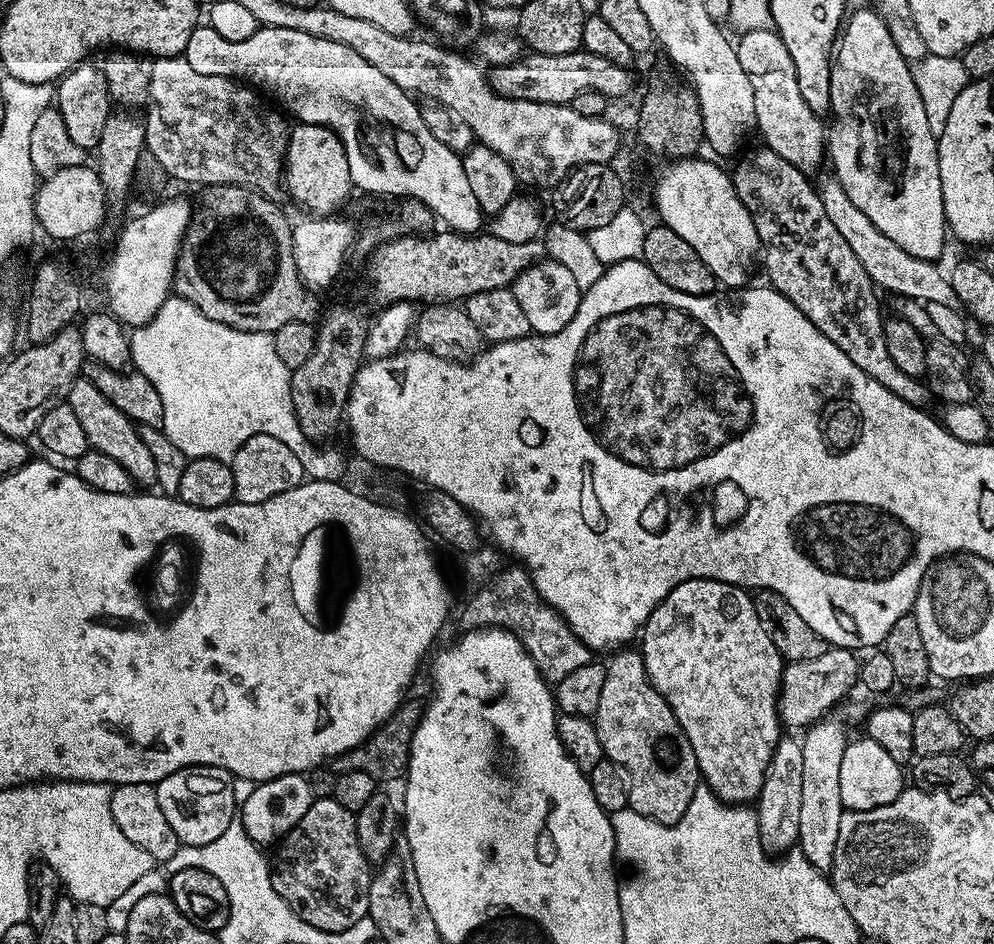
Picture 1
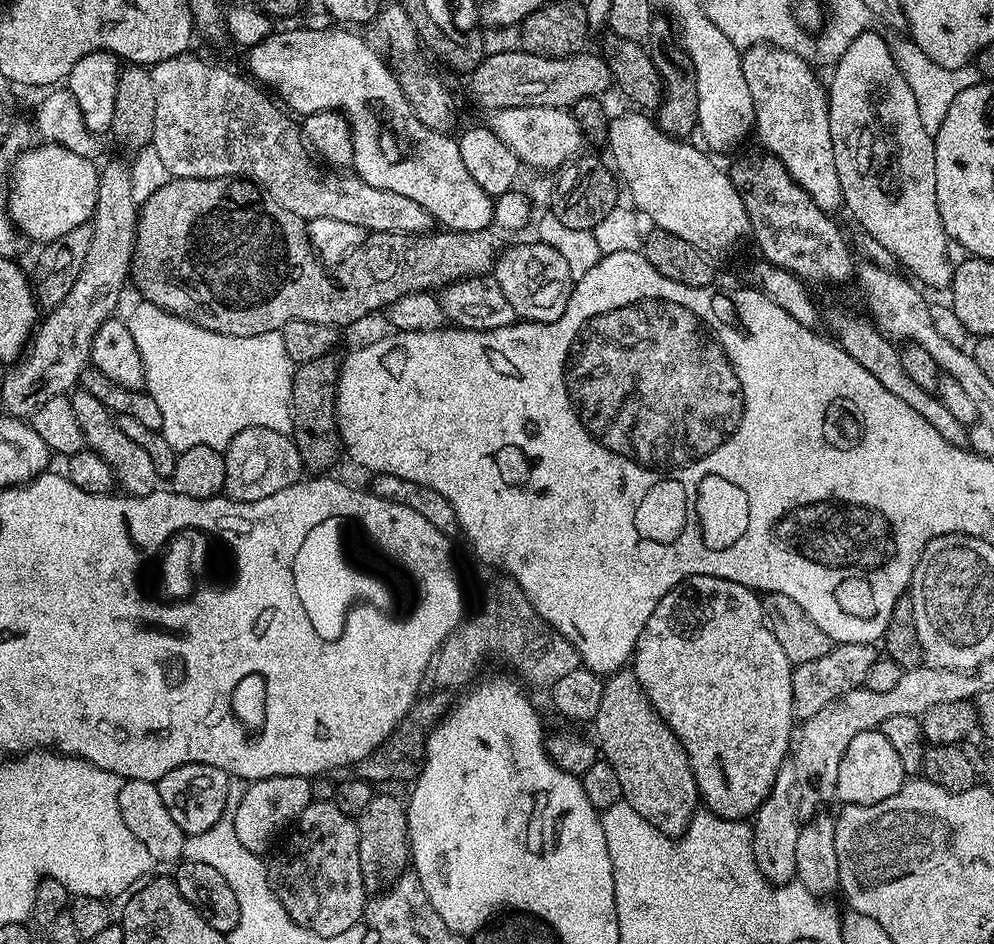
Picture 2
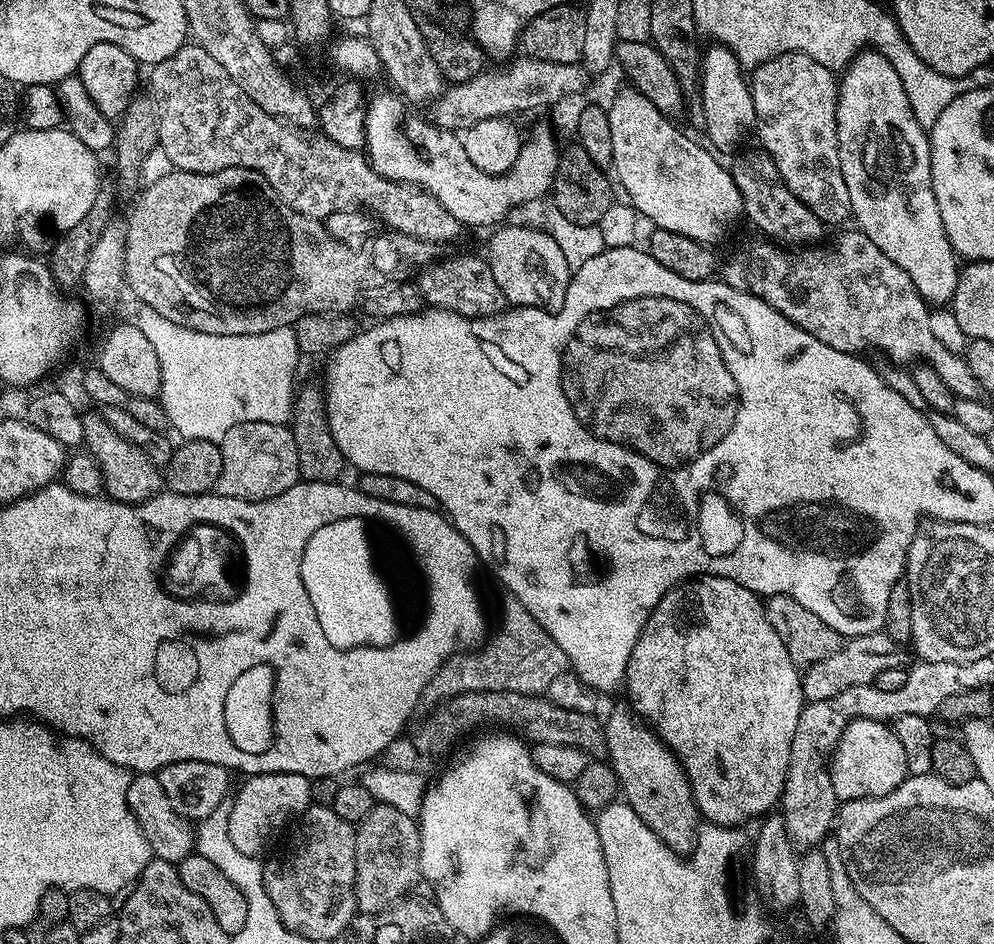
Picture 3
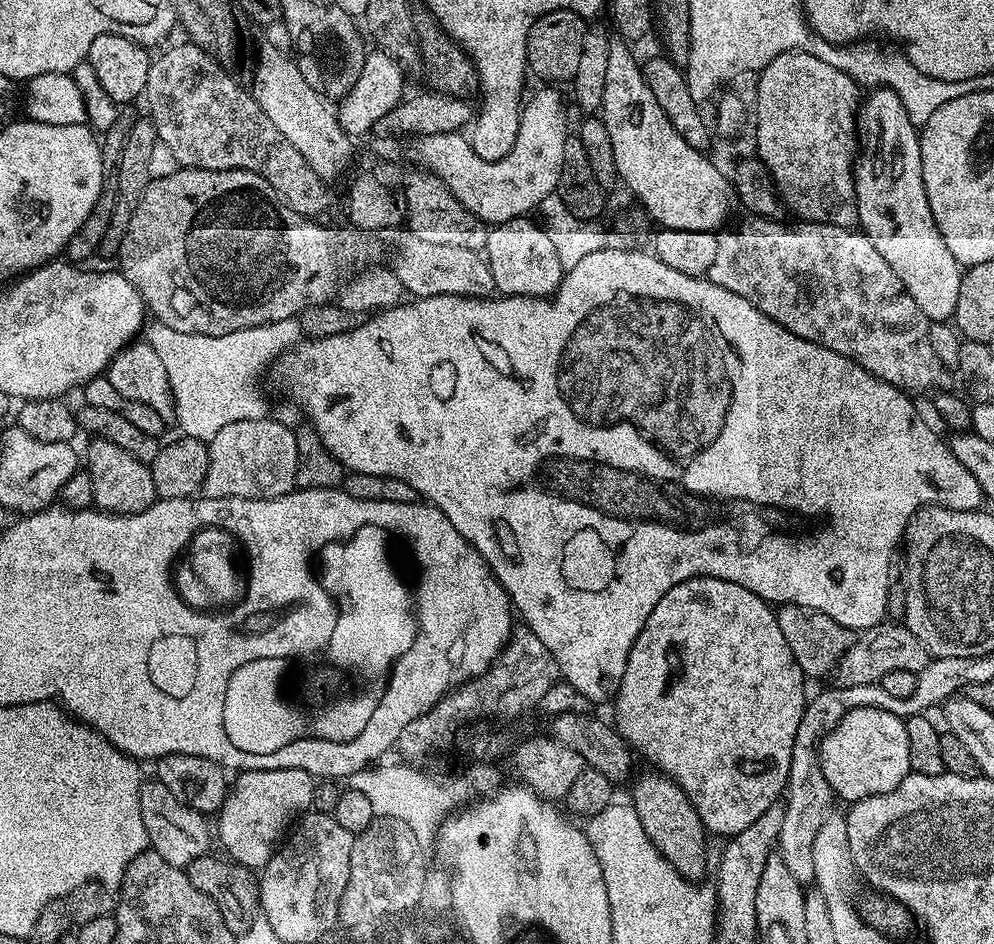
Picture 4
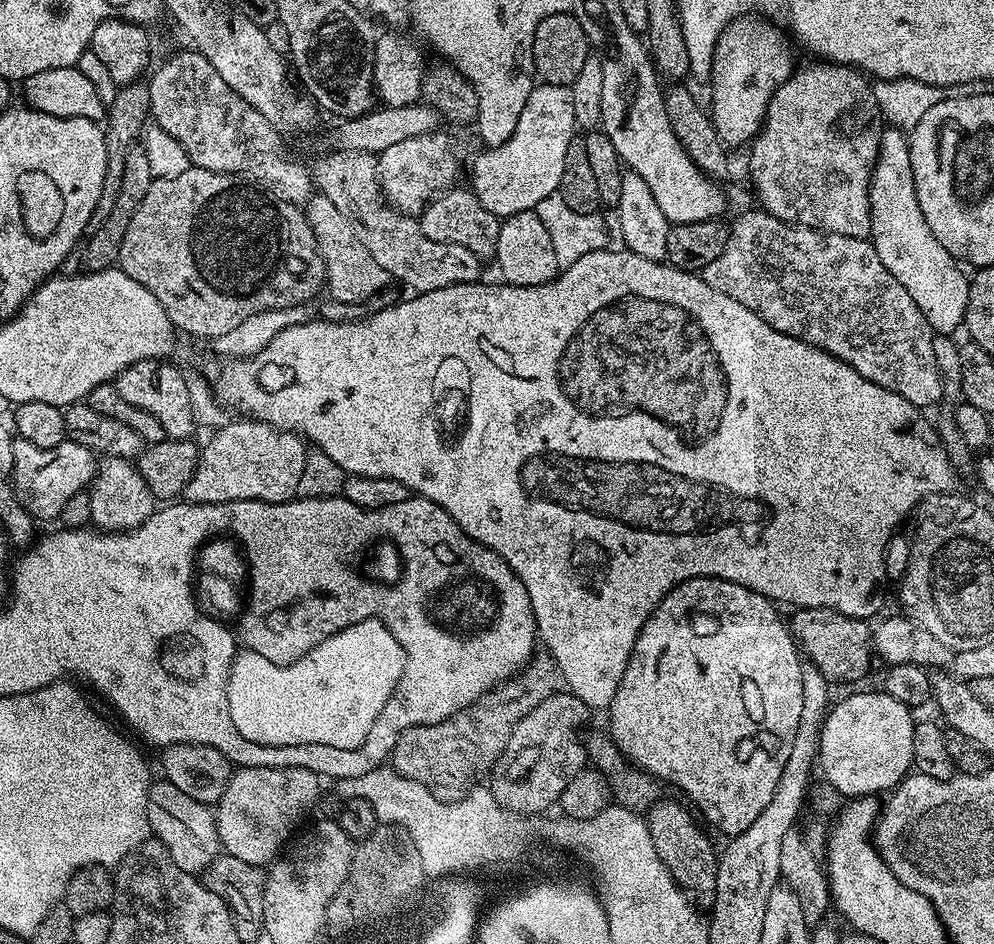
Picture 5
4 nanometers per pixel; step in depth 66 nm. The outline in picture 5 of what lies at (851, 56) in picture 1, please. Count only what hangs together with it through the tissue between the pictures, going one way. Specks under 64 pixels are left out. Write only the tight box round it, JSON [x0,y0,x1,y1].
[868,126,970,333]

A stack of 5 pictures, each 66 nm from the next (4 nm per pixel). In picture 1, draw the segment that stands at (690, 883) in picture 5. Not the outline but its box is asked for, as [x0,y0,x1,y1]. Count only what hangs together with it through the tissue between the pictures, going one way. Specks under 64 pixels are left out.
[594,646,701,824]

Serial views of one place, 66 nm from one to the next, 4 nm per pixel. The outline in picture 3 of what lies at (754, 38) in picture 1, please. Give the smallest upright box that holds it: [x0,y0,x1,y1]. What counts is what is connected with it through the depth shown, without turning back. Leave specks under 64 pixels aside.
[750,52,852,226]

